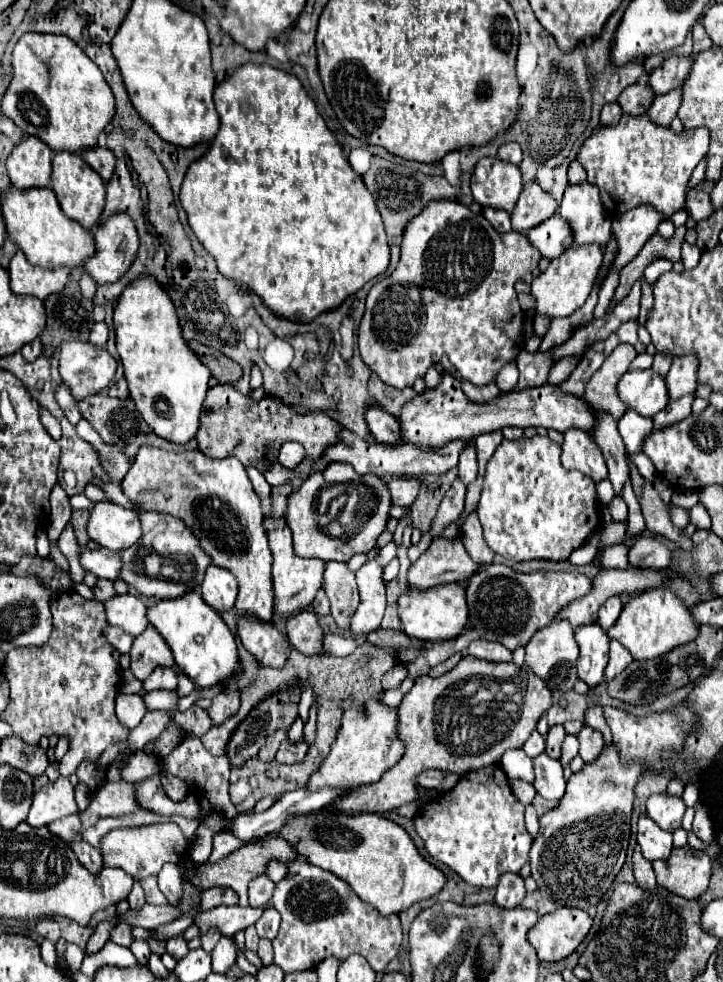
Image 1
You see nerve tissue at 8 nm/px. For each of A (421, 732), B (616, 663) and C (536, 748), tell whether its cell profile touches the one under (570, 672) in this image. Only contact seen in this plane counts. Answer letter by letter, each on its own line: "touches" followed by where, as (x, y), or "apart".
A: touches (538, 677)
B: apart
C: apart

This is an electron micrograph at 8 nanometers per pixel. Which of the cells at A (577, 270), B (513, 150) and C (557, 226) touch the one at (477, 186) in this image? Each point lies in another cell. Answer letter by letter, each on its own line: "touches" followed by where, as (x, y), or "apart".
A: apart
B: touches (506, 161)
C: apart

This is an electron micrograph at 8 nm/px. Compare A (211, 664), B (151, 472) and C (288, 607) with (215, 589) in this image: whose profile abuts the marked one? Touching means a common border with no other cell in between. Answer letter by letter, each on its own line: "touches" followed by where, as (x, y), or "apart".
A: touches (208, 603)
B: touches (234, 577)
C: apart

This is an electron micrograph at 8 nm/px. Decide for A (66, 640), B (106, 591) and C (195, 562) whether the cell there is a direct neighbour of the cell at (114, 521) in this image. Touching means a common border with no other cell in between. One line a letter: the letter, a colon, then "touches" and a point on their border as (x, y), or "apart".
A: apart
B: apart
C: touches (139, 537)

